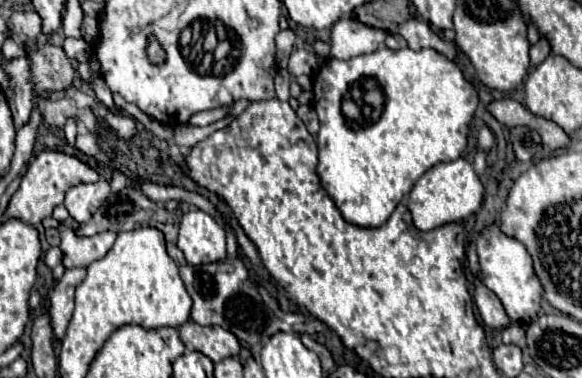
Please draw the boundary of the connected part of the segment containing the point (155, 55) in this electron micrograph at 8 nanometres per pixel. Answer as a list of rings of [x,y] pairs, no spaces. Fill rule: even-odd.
[[[149,38],[149,42],[147,42],[147,56],[149,56],[149,60],[153,64],[165,62],[165,50],[163,50],[163,46],[155,38]]]

